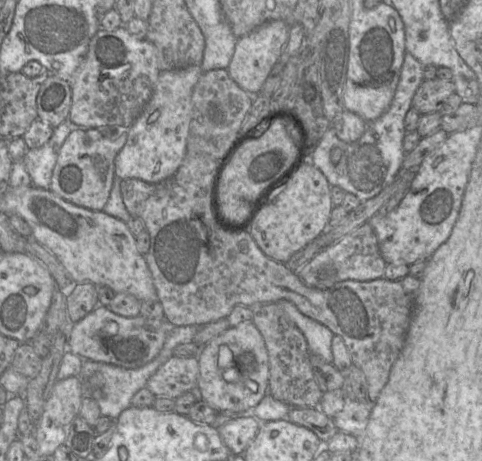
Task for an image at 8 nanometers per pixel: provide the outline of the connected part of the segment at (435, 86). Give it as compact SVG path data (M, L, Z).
M438 78L424 80L412 99L412 107L421 115L441 112L446 99L455 92L455 85L452 81Z

